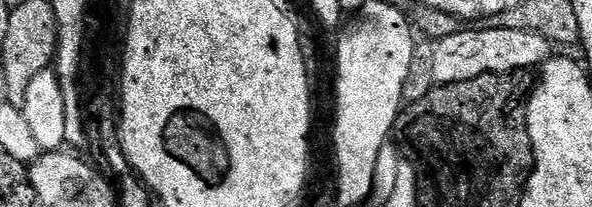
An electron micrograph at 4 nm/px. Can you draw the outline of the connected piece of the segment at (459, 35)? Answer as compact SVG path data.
M488 26L478 28L481 28L478 32L458 30L455 34L451 34L451 38L436 41L433 78L437 84L463 82L467 78L492 72L537 70L550 59L550 42L539 34L531 34L527 30L503 30Z

